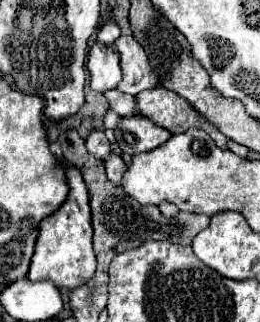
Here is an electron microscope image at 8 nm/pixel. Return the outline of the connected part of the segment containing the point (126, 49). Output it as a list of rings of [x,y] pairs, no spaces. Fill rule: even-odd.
[[[131,35],[119,37],[115,41],[115,47],[121,55],[121,71],[123,71],[123,81],[117,87],[119,91],[135,97],[145,89],[159,85],[157,75],[151,71],[147,53]]]

